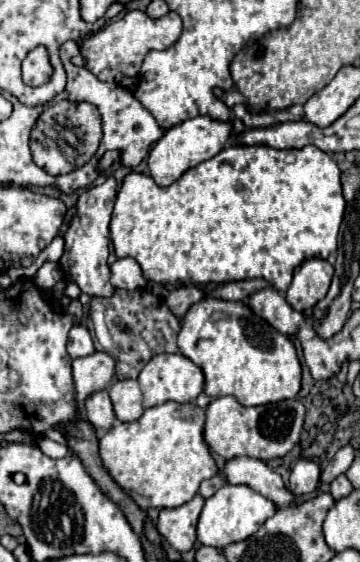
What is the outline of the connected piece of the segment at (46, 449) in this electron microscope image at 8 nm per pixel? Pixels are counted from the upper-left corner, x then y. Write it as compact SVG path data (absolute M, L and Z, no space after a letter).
M42 438L42 440L40 440L40 450L42 450L46 456L56 458L56 460L60 460L60 458L66 458L66 456L68 456L68 448L66 448L64 444L52 442L50 438Z

